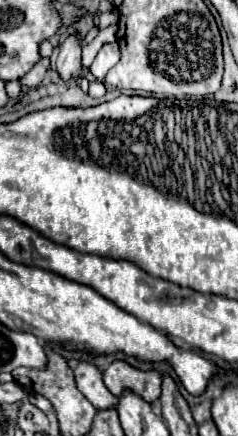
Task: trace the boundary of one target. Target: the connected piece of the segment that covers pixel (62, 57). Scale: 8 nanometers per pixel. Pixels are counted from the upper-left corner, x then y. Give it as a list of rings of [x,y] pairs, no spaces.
[[[77,34],[69,36],[65,40],[65,44],[61,44],[61,52],[57,56],[57,72],[61,76],[61,80],[69,82],[69,80],[79,80],[81,78],[81,46],[79,46],[79,38]]]

